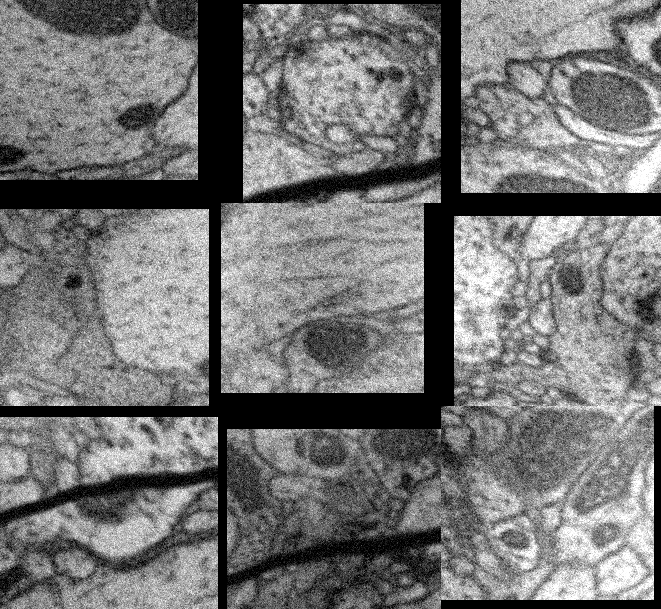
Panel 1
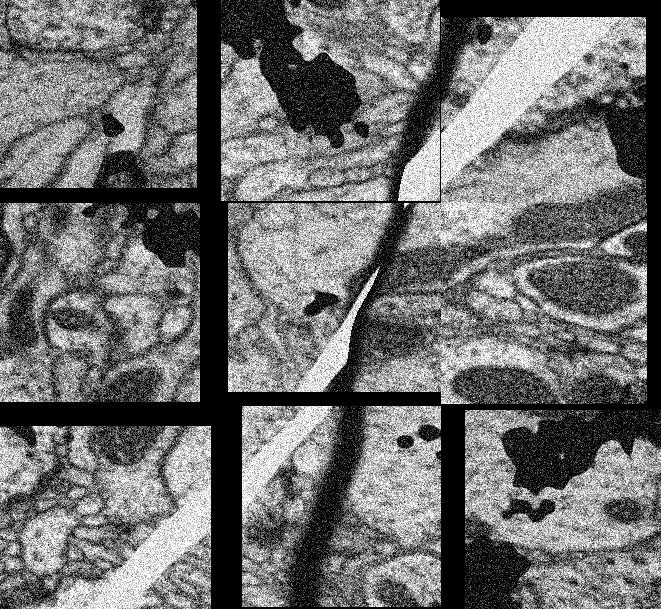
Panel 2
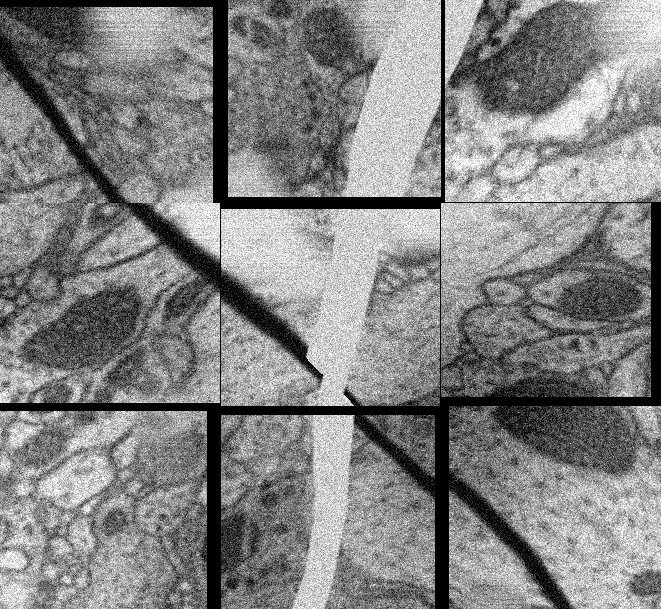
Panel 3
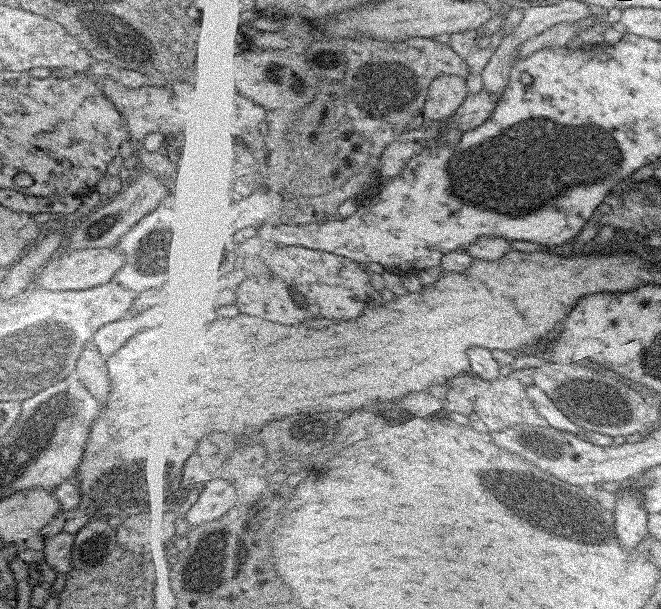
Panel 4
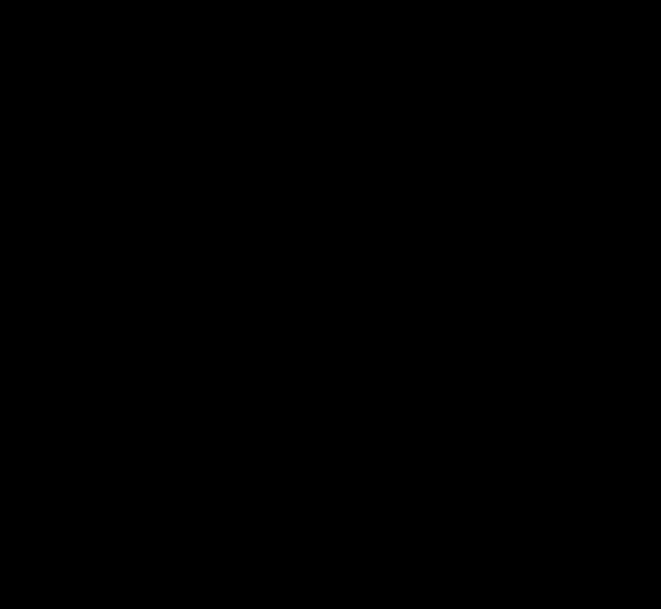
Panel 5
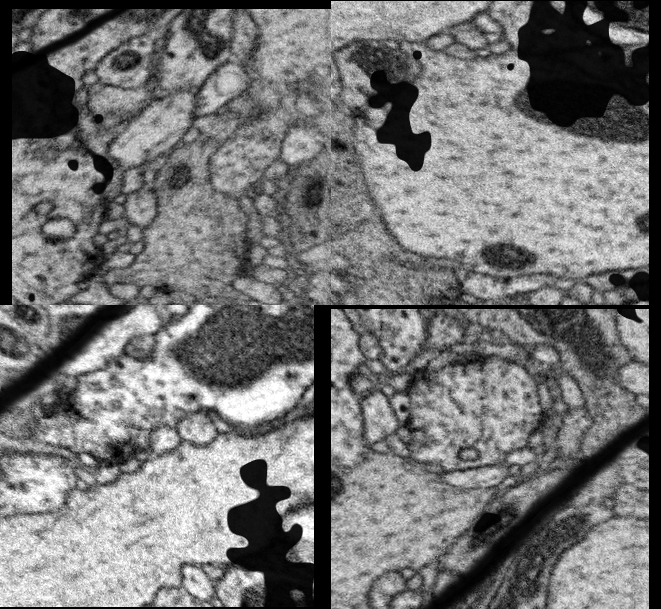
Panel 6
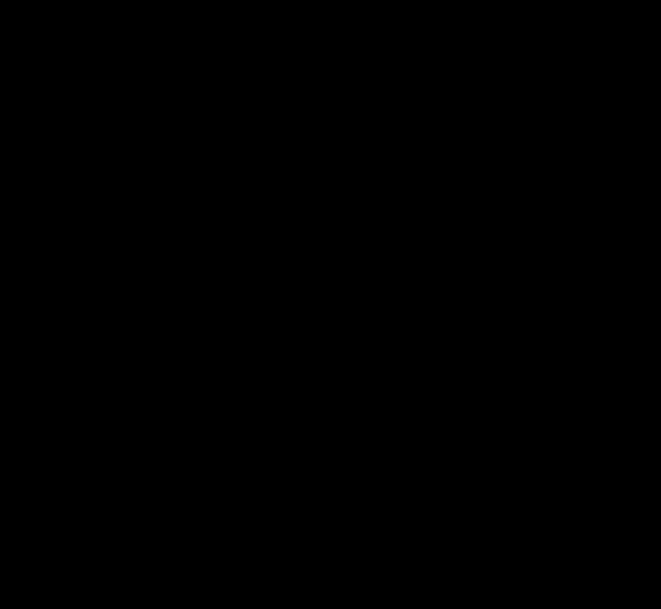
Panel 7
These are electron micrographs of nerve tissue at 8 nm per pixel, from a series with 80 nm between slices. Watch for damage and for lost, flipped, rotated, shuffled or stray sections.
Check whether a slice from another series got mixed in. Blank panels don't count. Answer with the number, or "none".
none

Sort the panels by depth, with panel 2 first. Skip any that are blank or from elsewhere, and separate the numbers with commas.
2, 1, 6, 3, 4

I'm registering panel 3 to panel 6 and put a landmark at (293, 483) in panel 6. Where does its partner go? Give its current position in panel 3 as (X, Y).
(626, 192)

